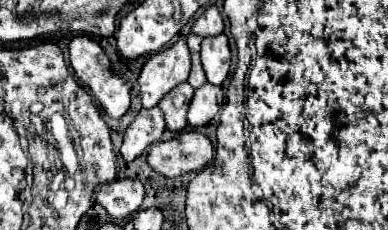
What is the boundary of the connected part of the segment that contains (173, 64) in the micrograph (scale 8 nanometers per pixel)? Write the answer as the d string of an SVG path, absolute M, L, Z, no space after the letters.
M184 37L178 39L172 47L150 55L138 77L142 107L156 107L164 95L188 79L188 73L190 51Z

